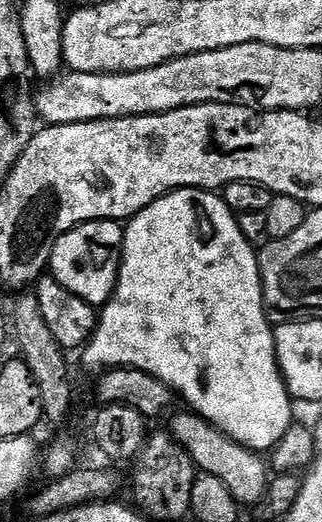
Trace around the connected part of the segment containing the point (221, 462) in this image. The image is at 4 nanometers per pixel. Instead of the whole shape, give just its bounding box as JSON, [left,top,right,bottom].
[166,413,270,504]

